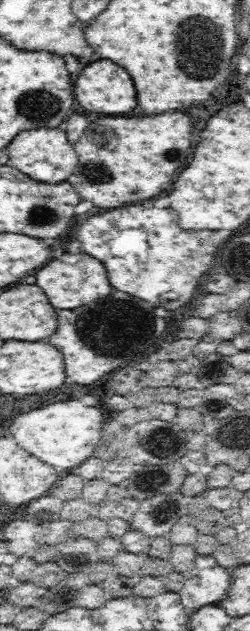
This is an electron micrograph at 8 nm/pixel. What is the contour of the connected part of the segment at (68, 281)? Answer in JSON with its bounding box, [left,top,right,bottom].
[37,252,111,308]

